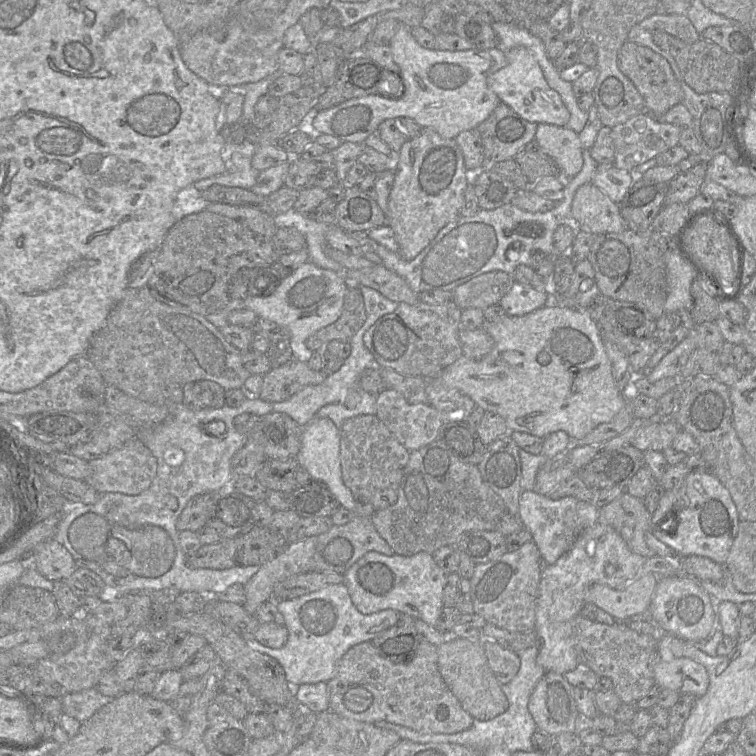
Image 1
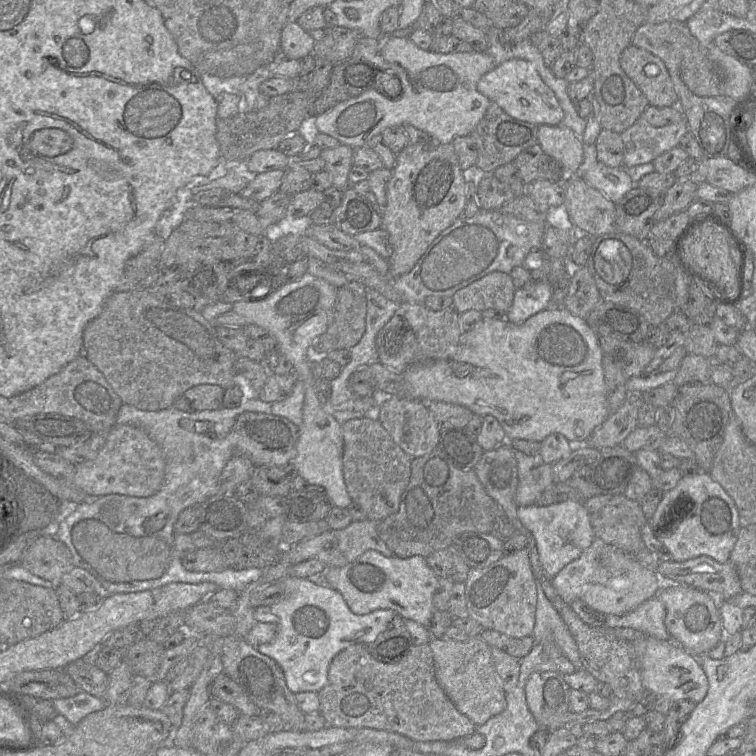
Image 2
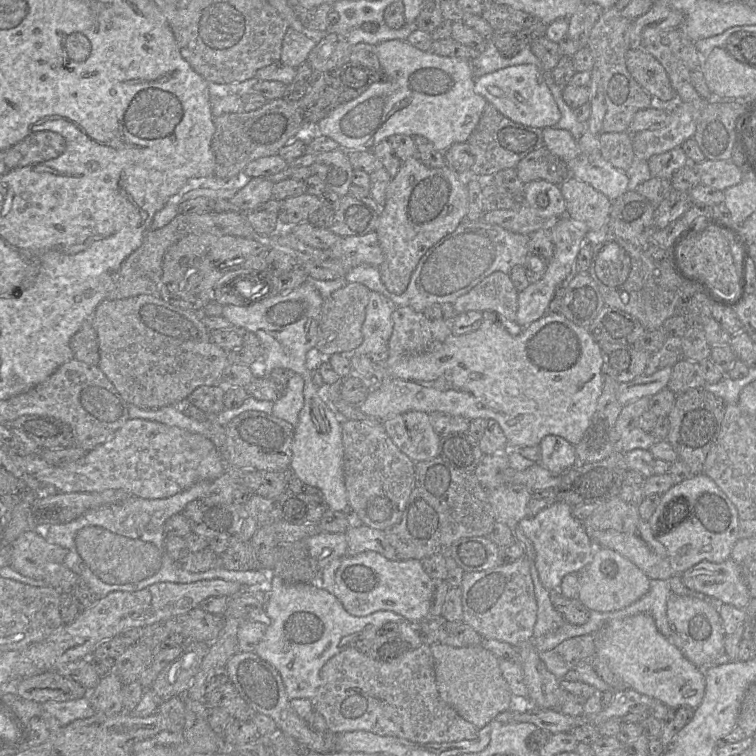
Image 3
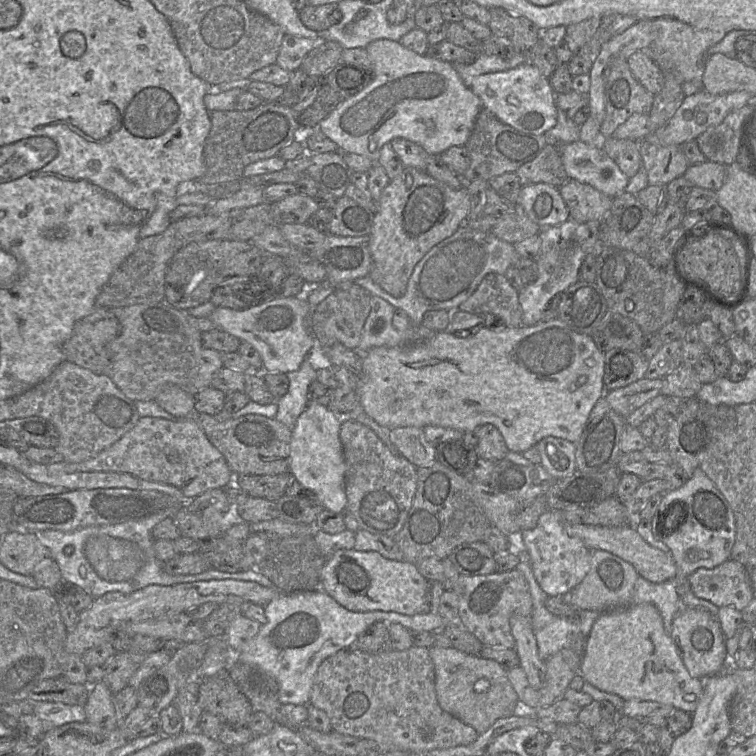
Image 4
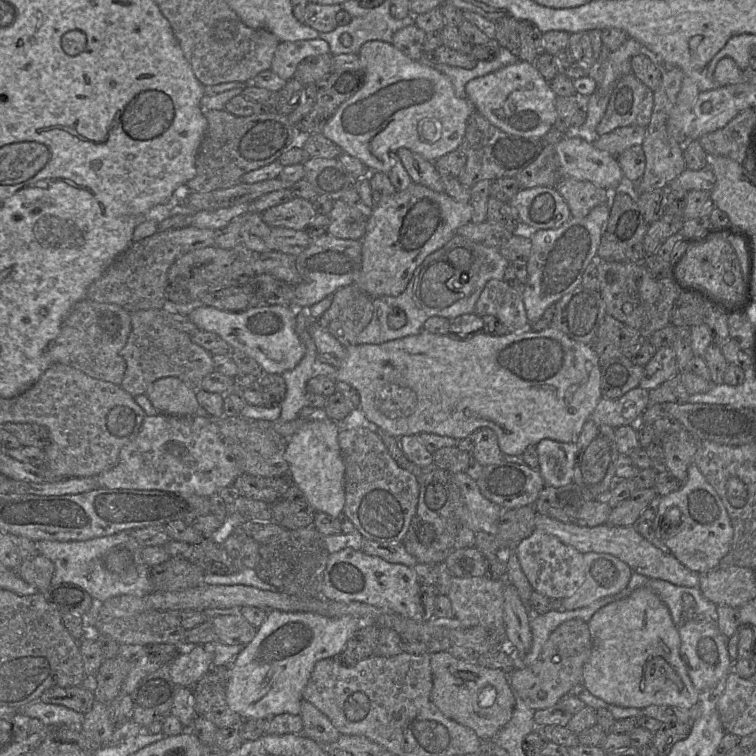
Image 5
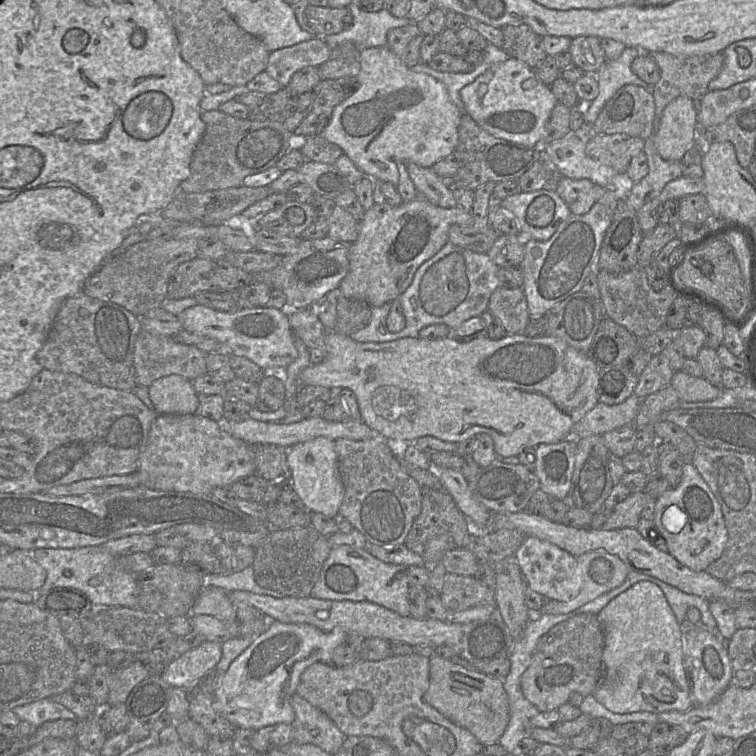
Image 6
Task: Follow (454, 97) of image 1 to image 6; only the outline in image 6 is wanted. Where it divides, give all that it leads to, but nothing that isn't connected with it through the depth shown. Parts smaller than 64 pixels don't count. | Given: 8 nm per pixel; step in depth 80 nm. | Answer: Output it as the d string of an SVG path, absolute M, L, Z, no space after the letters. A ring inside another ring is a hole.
M387 46L369 47L360 52L358 61L359 88L337 105L332 118L321 136L337 144L364 173L374 180L384 180L397 186L398 162L413 162L430 168L440 159L455 151L458 144L458 127L461 113L451 101L447 89L440 81L407 67ZM426 125L439 128L436 135L425 133Z

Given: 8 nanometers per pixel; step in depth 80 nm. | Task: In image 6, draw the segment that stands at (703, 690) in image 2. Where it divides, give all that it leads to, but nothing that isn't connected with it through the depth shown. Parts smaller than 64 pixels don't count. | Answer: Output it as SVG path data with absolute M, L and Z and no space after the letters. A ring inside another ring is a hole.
M647 581L639 582L610 601L598 614L605 645L603 678L593 693L612 712L660 713L693 707L684 669L684 639L661 589Z

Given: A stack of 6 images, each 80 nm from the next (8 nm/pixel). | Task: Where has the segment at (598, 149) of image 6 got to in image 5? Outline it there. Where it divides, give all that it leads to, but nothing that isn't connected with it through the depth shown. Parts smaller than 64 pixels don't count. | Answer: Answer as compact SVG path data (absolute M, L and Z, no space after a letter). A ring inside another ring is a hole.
M618 127L607 134L596 137L593 141L593 145L597 149L608 152L616 157L631 146L642 145L645 136L646 127Z

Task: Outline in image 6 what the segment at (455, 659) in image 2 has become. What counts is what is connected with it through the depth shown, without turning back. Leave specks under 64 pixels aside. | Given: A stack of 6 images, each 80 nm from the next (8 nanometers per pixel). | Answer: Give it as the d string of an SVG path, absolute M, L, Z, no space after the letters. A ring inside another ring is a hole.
M432 655L429 658L429 688L424 701L454 724L470 731L482 745L495 744L499 742L510 721L509 700L503 682L504 680L492 678L482 672L468 670L449 659Z

